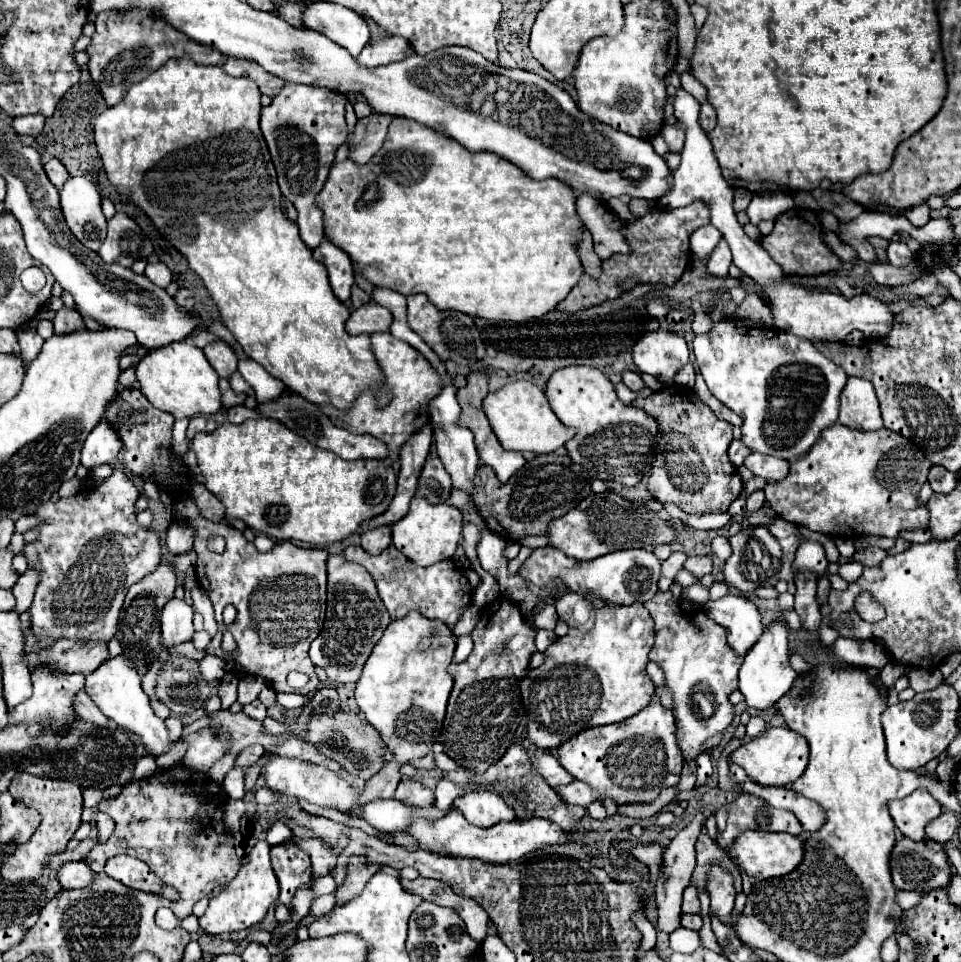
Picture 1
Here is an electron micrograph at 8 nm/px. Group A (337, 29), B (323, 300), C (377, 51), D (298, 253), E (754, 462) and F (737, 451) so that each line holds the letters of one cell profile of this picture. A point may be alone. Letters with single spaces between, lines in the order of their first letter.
A
B D
C
E
F

